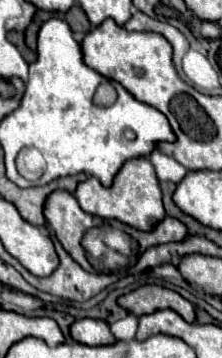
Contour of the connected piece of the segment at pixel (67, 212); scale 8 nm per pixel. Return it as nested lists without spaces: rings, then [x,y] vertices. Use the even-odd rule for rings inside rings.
[[[57,191],[49,195],[49,201],[45,203],[45,217],[49,221],[49,227],[55,231],[57,239],[65,247],[65,251],[85,269],[85,271],[95,271],[91,263],[85,257],[85,251],[81,247],[83,235],[101,225],[101,219],[81,211],[79,215],[79,203],[69,191]],[[81,223],[81,229],[79,229]],[[81,233],[81,237],[79,237]]]

